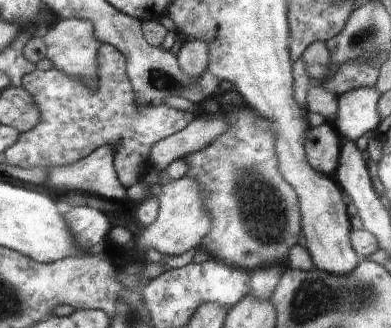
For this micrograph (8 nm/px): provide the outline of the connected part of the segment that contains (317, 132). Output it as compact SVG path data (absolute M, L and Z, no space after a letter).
M325 122L317 127L308 128L306 137L306 152L310 164L320 173L334 176L336 167L339 167L340 141L332 131L330 123Z

